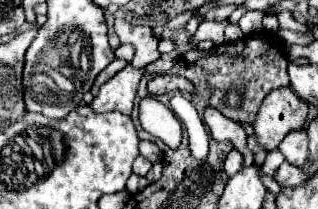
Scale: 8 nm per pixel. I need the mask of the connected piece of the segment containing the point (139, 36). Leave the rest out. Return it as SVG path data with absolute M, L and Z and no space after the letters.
M121 18L115 20L115 32L123 44L131 44L135 48L133 66L147 66L149 62L159 58L159 38L149 26L133 26Z

